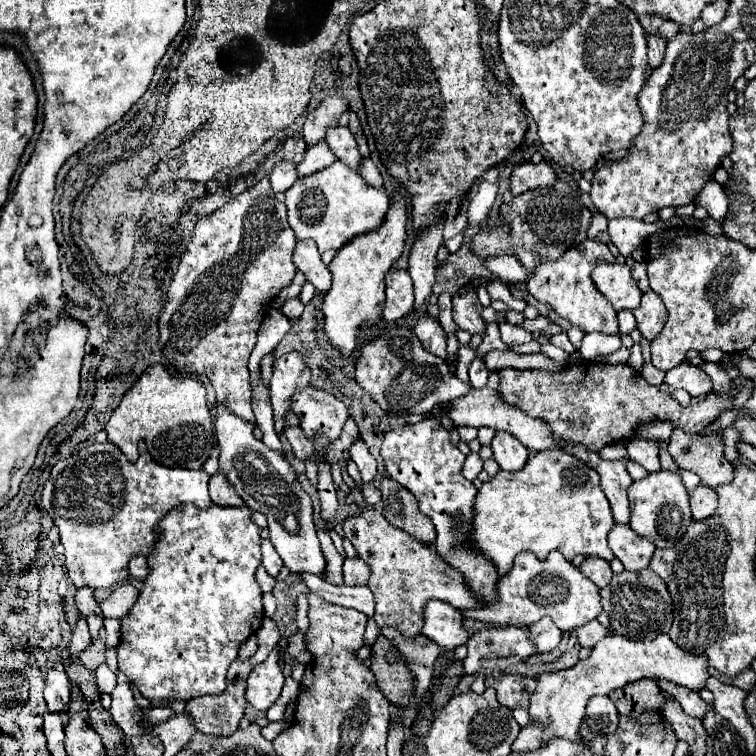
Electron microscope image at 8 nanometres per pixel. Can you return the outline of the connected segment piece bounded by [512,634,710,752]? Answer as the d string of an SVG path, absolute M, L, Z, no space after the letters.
M608 634L604 640L600 640L600 644L596 644L588 660L582 660L568 670L548 672L536 678L538 688L534 696L530 698L528 709L530 716L534 718L534 724L520 730L518 738L512 744L512 750L514 752L536 750L544 746L552 736L560 736L568 740L582 740L578 734L578 728L584 718L588 700L596 694L608 696L616 688L622 688L642 678L652 678L652 680L664 678L692 692L700 692L706 686L706 680L710 678L708 658L702 654L694 656L682 650L678 644L670 640L668 634L662 634L656 640L640 640L640 642Z

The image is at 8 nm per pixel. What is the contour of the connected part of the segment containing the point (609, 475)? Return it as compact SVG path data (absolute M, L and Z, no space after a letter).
M568 444L564 448L566 452L572 452L576 458L580 458L584 464L588 464L590 468L594 468L600 474L600 486L606 494L606 498L610 500L612 512L614 512L614 520L618 524L628 524L630 522L630 506L628 506L628 488L634 482L630 478L630 474L626 472L626 464L630 462L630 458L624 460L602 460L598 454L586 450L584 446L576 446L576 444Z

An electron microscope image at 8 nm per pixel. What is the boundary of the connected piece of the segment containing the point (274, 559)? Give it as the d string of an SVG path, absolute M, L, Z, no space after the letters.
M262 540L262 556L264 556L262 564L268 570L268 574L276 576L280 572L280 568L282 568L282 560L280 560L280 556L274 550L274 546L272 546L270 540Z

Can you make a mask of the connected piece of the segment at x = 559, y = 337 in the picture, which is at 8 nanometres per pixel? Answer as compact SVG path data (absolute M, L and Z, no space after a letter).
M560 332L560 334L554 334L554 336L550 338L550 342L552 342L554 346L558 346L558 348L562 348L562 350L566 350L568 354L572 354L572 352L576 352L576 348L572 346L572 342L568 340L568 336L566 336L564 332Z

